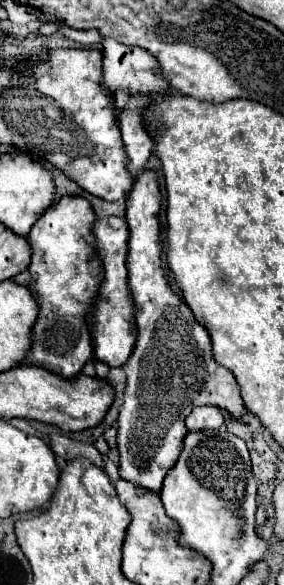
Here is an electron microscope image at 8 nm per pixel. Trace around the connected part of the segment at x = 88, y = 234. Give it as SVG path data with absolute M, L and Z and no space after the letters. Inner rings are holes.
M66 196L52 204L26 236L32 248L32 260L28 266L32 282L28 284L28 290L38 302L40 312L32 328L32 346L24 364L44 368L66 380L76 378L92 358L92 338L84 324L86 312L102 280L102 264L96 256L92 236L94 220L94 210L88 200Z

